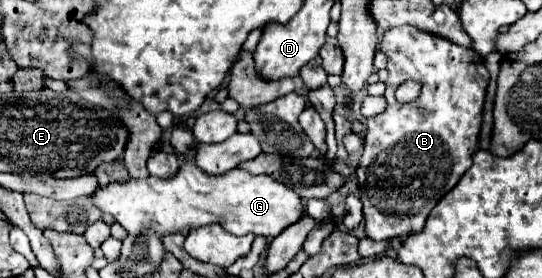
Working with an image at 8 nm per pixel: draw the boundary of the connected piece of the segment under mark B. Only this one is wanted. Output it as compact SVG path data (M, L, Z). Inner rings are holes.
M396 26L384 32L380 50L388 54L386 70L390 76L384 94L388 106L382 114L368 118L364 150L356 168L364 204L364 228L370 240L404 238L420 232L430 210L472 166L490 78L482 58L472 48L456 46L454 42L412 26ZM410 78L422 84L420 98L412 104L400 104L394 98L394 90ZM388 184L404 184L404 210L402 204L394 202L398 214L380 210L374 204L374 196L388 190Z

